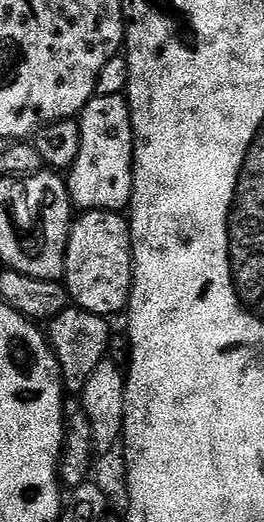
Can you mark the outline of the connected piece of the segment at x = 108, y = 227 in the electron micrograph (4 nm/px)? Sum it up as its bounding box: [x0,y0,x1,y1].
[65,209,135,317]

